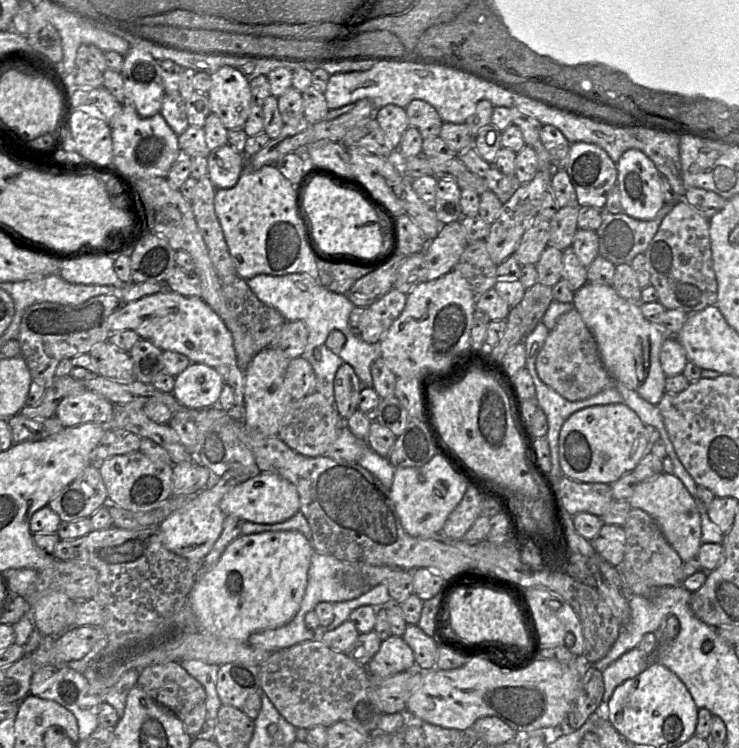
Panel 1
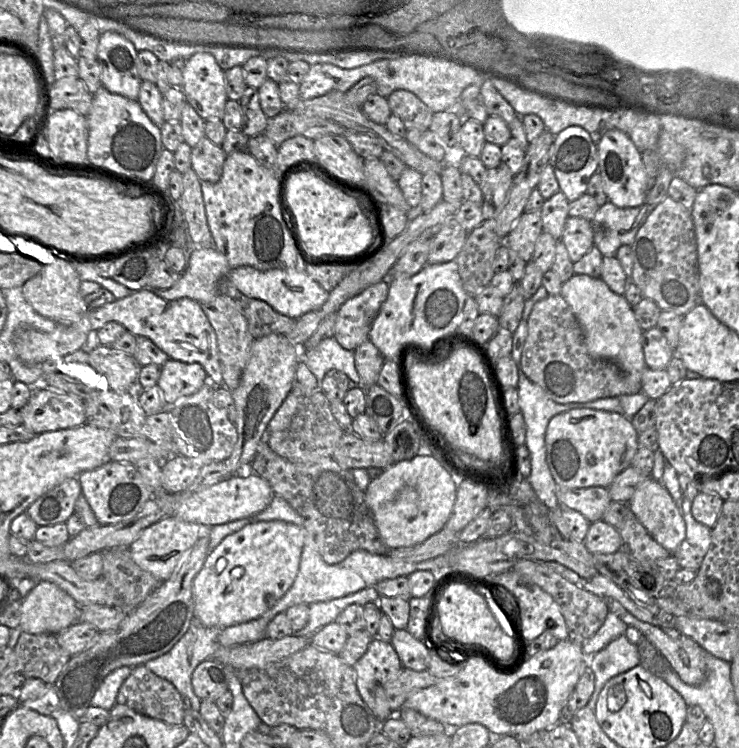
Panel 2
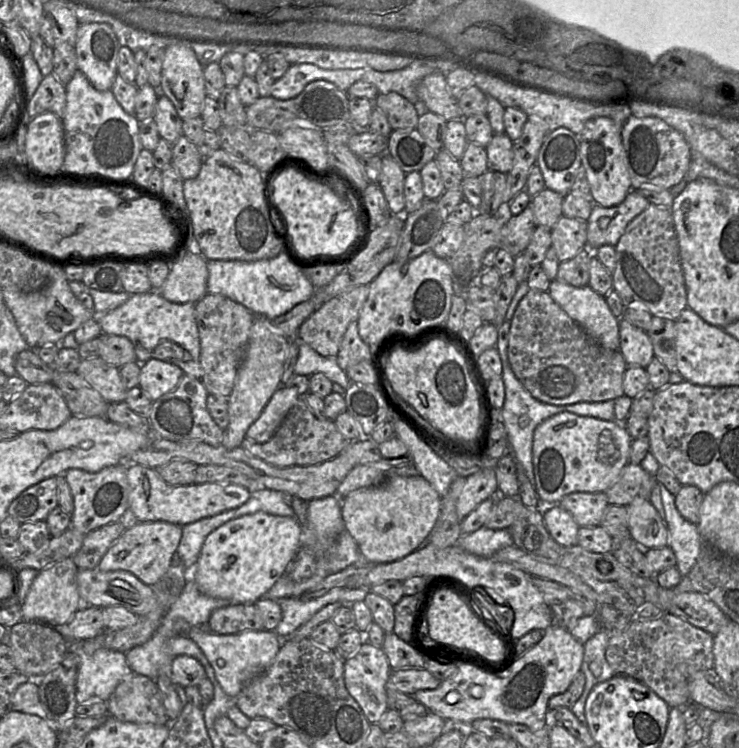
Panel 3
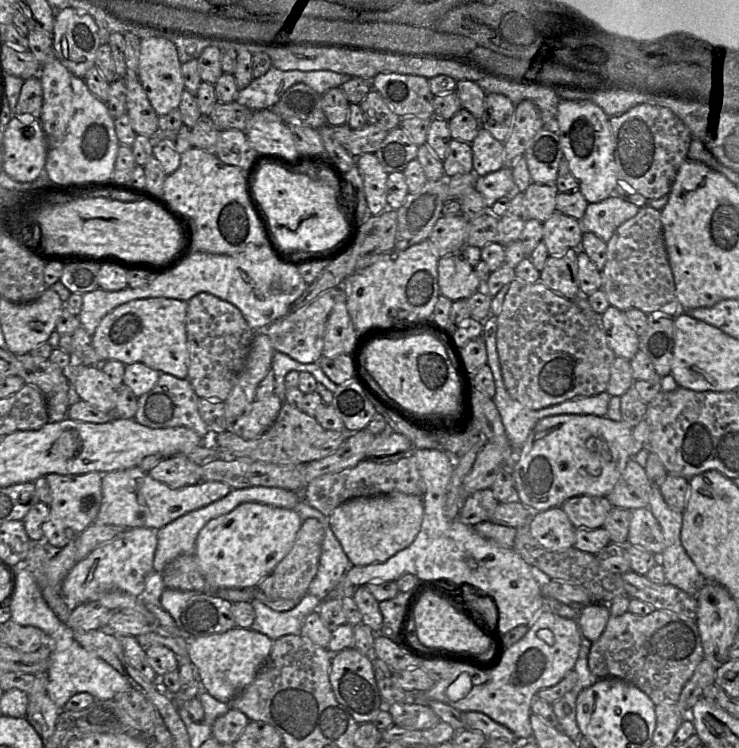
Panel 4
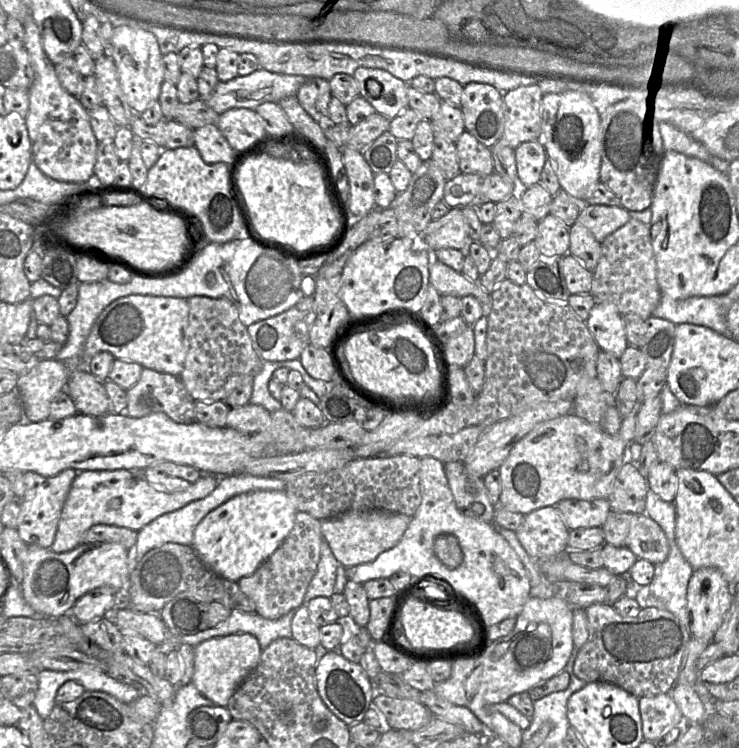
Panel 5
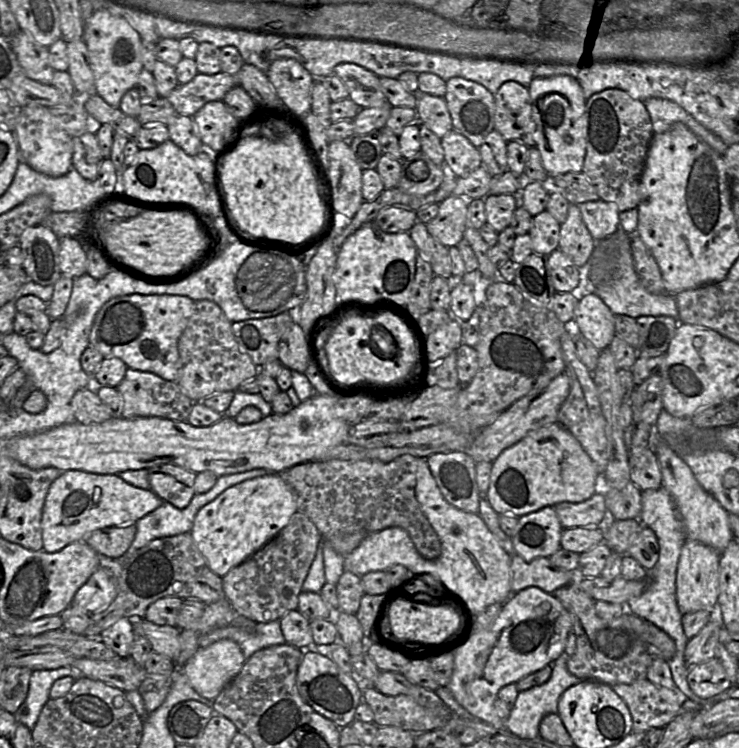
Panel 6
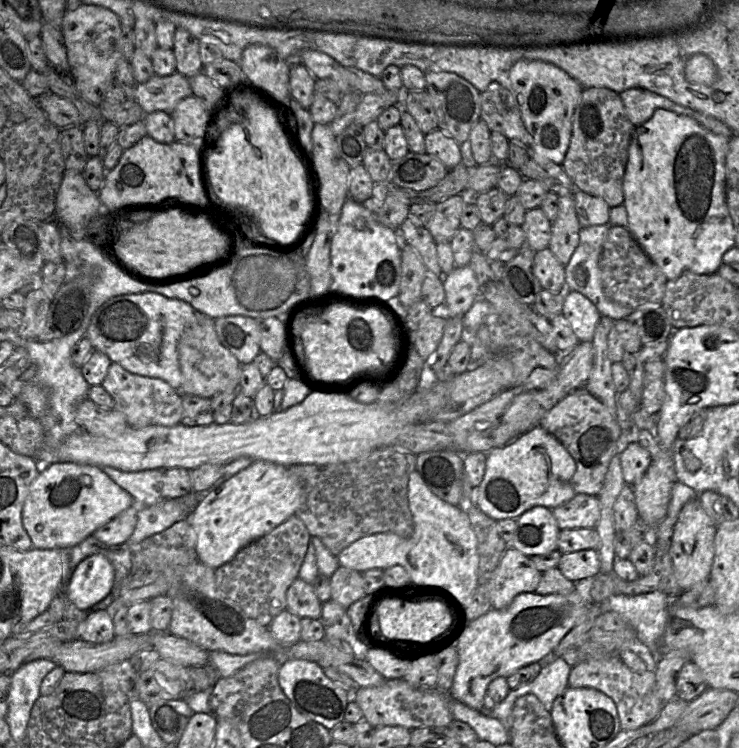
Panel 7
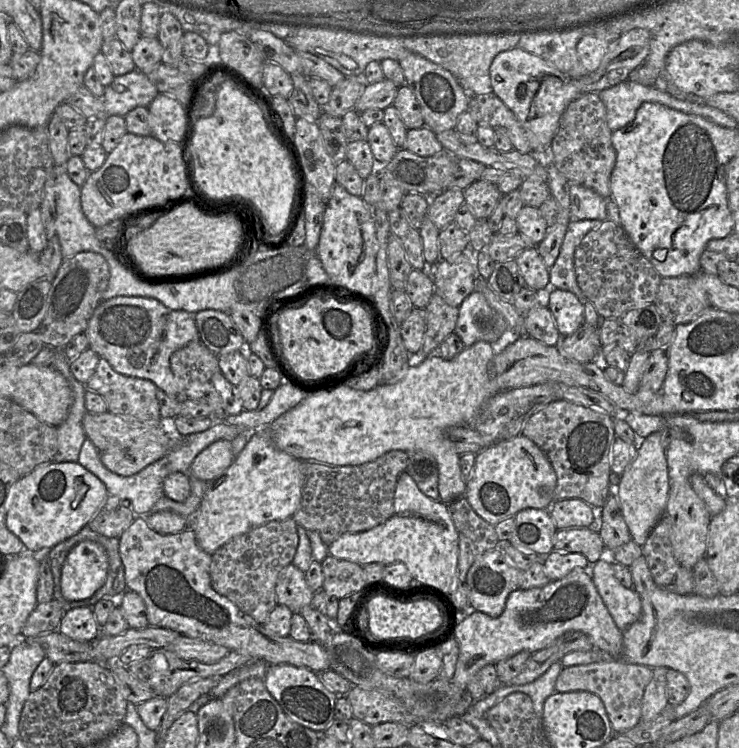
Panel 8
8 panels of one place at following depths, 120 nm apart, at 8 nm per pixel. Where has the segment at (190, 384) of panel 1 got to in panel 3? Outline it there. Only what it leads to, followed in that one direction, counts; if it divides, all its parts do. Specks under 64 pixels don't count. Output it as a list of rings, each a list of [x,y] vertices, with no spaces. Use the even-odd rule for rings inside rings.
[[[150,359],[140,366],[139,387],[154,401],[172,391],[184,374],[176,365]]]

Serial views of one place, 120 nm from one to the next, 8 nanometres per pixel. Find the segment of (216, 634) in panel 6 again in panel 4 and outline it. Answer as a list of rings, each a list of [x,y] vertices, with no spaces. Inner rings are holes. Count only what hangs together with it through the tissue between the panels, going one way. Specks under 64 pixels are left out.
[[[306,594],[301,602],[293,609],[276,612],[258,600],[251,605],[255,610],[255,619],[251,629],[268,636],[272,641],[286,635],[300,635],[305,619],[316,611],[322,603],[317,597]]]

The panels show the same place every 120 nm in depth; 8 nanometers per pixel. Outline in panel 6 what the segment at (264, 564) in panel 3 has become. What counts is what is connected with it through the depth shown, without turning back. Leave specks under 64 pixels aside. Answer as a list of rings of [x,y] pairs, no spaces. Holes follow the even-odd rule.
[[[268,474],[231,486],[203,506],[195,516],[190,533],[194,544],[207,561],[210,569],[223,577],[231,568],[248,559],[273,539],[288,524],[297,510],[298,497],[294,490],[279,474]]]

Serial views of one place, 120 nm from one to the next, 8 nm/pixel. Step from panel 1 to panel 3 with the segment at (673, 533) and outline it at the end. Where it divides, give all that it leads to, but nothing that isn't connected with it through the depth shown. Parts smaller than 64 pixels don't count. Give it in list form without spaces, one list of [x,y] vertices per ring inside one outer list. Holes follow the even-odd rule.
[[[636,498],[627,507],[628,531],[632,539],[644,549],[668,545],[668,529],[649,499]]]

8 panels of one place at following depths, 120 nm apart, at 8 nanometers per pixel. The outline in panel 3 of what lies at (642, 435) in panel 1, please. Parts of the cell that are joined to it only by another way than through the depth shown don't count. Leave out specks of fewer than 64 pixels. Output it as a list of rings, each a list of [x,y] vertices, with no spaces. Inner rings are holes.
[[[562,412],[559,414],[556,414],[546,420],[544,420],[541,424],[539,424],[536,429],[534,430],[533,434],[533,444],[532,444],[532,464],[533,464],[533,486],[535,488],[535,491],[541,500],[543,505],[554,505],[558,504],[562,498],[564,498],[566,495],[574,493],[574,492],[606,492],[610,486],[620,477],[624,467],[629,463],[629,458],[630,458],[630,446],[632,442],[632,438],[626,428],[624,427],[624,421],[607,421],[607,420],[602,420],[594,417],[589,417],[589,416],[579,416],[570,412]]]

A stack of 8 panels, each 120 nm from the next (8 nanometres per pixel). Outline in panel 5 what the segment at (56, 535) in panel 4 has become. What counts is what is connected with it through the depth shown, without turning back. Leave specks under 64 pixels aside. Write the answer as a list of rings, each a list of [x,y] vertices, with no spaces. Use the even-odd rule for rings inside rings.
[[[66,469],[57,475],[44,477],[34,472],[23,472],[25,493],[20,499],[20,515],[17,532],[27,544],[35,544],[42,548],[51,548],[61,517],[62,509],[67,499],[73,480],[78,472]]]

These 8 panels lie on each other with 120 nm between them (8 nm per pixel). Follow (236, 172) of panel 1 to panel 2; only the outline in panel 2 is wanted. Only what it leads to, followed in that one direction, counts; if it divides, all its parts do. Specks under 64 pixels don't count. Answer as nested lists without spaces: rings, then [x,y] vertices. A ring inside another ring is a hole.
[[[204,137],[191,151],[191,169],[201,181],[216,183],[222,175],[227,154],[220,145]]]

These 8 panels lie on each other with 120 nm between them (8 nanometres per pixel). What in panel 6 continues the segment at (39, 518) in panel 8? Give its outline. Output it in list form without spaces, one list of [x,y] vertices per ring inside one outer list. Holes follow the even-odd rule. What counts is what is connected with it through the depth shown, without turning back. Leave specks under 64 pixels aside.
[[[65,471],[51,484],[45,499],[41,521],[42,549],[54,553],[73,542],[84,540],[96,529],[135,524],[162,503],[151,489],[135,487],[115,474]]]

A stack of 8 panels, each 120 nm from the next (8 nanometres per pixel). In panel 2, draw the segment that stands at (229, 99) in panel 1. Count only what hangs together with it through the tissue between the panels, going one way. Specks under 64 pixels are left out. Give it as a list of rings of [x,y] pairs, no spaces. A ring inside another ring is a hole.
[[[196,53],[184,61],[180,86],[186,102],[206,120],[221,120],[228,96],[225,71],[214,57]]]

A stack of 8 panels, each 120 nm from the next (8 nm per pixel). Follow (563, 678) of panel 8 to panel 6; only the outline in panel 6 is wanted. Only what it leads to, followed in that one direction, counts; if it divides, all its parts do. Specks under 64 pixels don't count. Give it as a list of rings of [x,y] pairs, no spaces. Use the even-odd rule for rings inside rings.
[[[646,679],[611,687],[629,708],[632,732],[664,728],[682,711],[683,698],[679,694]]]

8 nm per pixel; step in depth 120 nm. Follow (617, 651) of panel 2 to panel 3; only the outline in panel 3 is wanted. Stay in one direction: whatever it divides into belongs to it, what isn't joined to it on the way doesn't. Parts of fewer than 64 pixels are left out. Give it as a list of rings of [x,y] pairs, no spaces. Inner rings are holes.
[[[614,626],[613,630],[599,630],[584,643],[584,656],[580,671],[586,678],[585,687],[581,697],[571,708],[571,711],[583,724],[586,724],[585,703],[593,687],[616,676],[605,658],[609,639],[614,634],[616,634]]]

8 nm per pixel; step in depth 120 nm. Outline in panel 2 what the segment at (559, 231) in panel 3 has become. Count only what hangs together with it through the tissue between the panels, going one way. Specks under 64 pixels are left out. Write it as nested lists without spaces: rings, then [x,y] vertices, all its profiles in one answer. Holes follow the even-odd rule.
[[[568,217],[561,242],[565,245],[570,260],[579,261],[593,247],[593,230],[591,222],[580,217]]]

